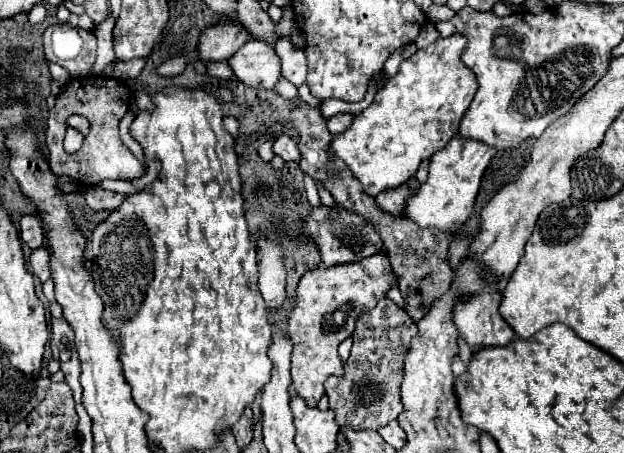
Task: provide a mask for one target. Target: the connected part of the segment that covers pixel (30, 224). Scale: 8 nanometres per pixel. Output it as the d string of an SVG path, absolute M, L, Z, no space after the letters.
M22 216L20 220L20 238L26 246L38 248L44 242L44 228L38 216Z

